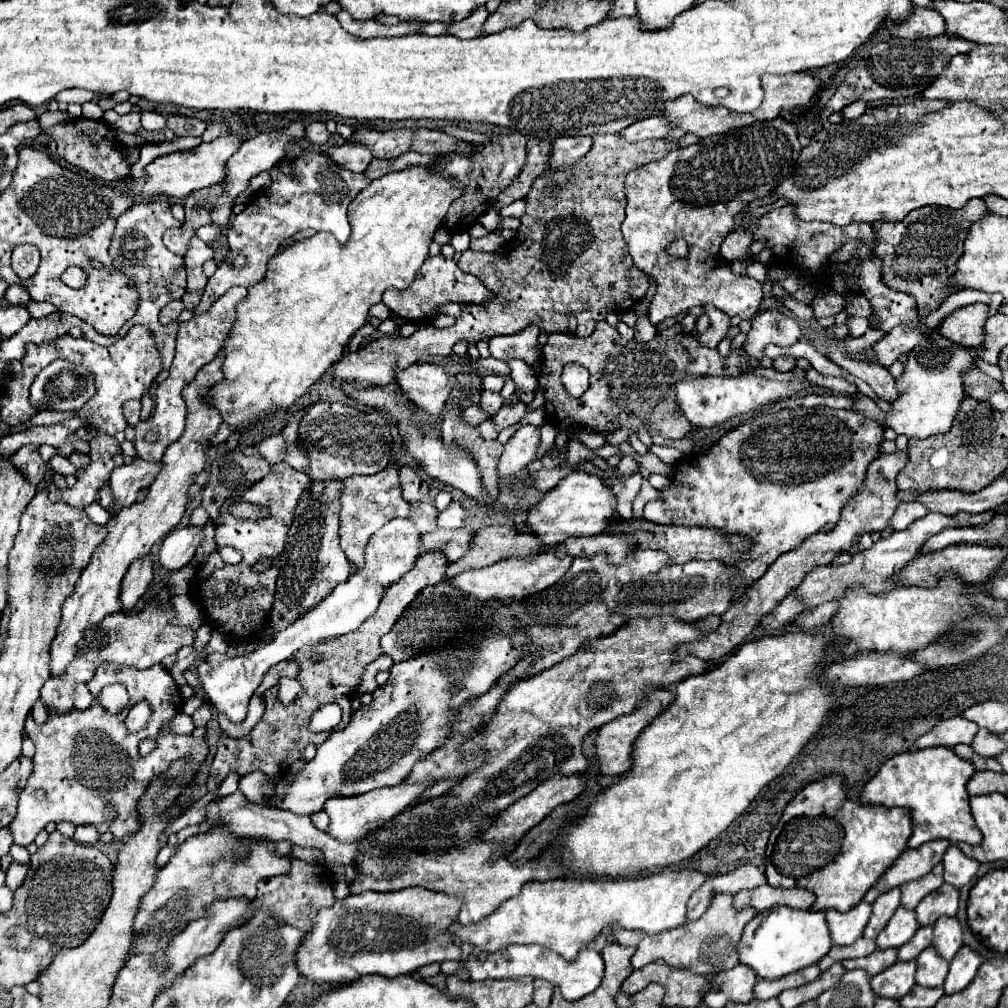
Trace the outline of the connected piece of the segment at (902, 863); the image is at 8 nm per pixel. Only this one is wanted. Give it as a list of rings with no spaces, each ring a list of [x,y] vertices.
[[[933,840],[933,842],[927,842],[927,844],[923,844],[915,850],[907,848],[895,860],[895,864],[867,890],[863,900],[873,904],[877,900],[877,896],[881,896],[883,892],[887,892],[891,888],[897,888],[905,882],[919,880],[921,876],[929,874],[933,870],[933,866],[941,862],[941,858],[943,858],[943,854],[949,846],[951,846],[949,840]]]

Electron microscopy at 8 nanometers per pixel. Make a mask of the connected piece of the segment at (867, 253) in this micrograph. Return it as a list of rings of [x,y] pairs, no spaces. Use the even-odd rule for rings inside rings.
[[[787,204],[781,208],[773,208],[759,218],[759,226],[757,230],[753,230],[753,242],[757,240],[765,242],[775,258],[791,260],[793,264],[809,270],[813,276],[818,276],[816,281],[826,278],[826,275],[819,274],[819,270],[827,270],[829,278],[835,274],[845,278],[853,276],[859,284],[859,294],[863,294],[871,304],[873,316],[877,318],[877,330],[887,334],[895,326],[901,326],[905,330],[921,328],[913,296],[891,290],[881,282],[881,260],[877,260],[873,254],[875,234],[871,224],[851,222],[849,226],[841,228],[827,222],[801,222],[799,218],[793,218],[793,206]]]

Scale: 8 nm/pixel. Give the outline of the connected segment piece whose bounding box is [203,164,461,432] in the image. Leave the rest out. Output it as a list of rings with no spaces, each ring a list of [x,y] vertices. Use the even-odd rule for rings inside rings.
[[[417,164],[417,166],[407,166],[405,170],[391,172],[391,174],[385,174],[383,178],[373,180],[373,182],[371,182],[365,190],[361,190],[359,196],[351,202],[351,206],[349,206],[349,222],[351,222],[351,226],[353,226],[353,234],[351,234],[351,238],[349,238],[347,244],[339,244],[337,238],[333,238],[333,234],[329,234],[329,232],[317,232],[315,236],[311,236],[311,238],[307,238],[307,240],[303,240],[303,242],[297,242],[297,244],[293,244],[293,246],[281,250],[277,256],[273,256],[273,258],[269,260],[269,268],[267,268],[265,278],[263,278],[261,282],[257,282],[255,286],[249,286],[249,288],[247,288],[247,298],[241,300],[241,302],[237,304],[237,320],[233,322],[233,328],[231,328],[231,332],[229,332],[229,338],[227,338],[227,340],[223,342],[223,346],[221,346],[221,352],[223,352],[223,364],[221,364],[223,380],[217,382],[215,386],[207,388],[207,390],[205,390],[205,396],[203,396],[205,400],[209,398],[209,400],[207,400],[209,404],[217,406],[217,410],[221,412],[223,422],[229,424],[229,428],[231,428],[233,432],[245,432],[245,430],[249,430],[251,426],[255,426],[255,420],[265,420],[267,416],[273,416],[279,408],[289,408],[289,406],[293,406],[293,404],[309,390],[309,386],[311,386],[313,382],[317,382],[317,380],[321,378],[321,374],[327,372],[327,370],[331,368],[331,364],[337,362],[337,360],[343,356],[349,338],[367,322],[367,316],[369,316],[367,312],[369,312],[369,308],[371,308],[373,304],[379,304],[379,302],[381,302],[383,292],[385,292],[387,288],[397,288],[397,290],[407,288],[407,286],[415,280],[417,270],[419,270],[421,264],[425,262],[429,244],[431,244],[431,240],[433,240],[433,232],[437,230],[437,226],[441,224],[441,220],[445,218],[445,214],[447,214],[451,202],[459,196],[459,192],[461,192],[461,188],[457,188],[457,186],[453,184],[451,178],[441,178],[441,176],[429,172],[427,166],[419,166],[419,164]]]

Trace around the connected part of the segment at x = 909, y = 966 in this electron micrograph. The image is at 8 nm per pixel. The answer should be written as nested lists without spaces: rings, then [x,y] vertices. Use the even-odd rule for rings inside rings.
[[[915,960],[897,962],[891,968],[871,978],[871,988],[877,996],[887,996],[899,1000],[915,984]]]

